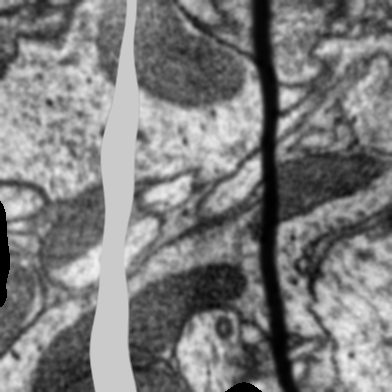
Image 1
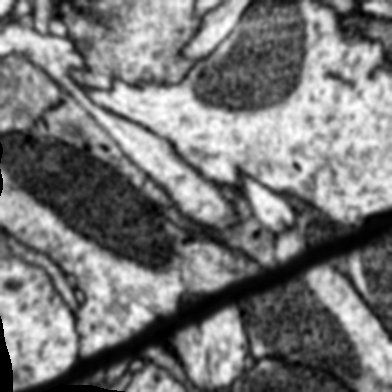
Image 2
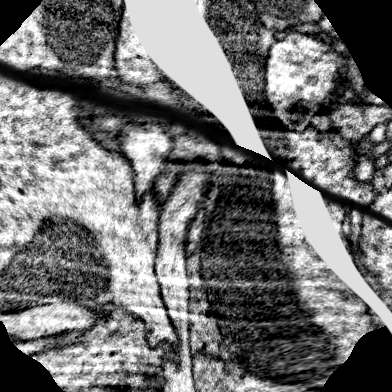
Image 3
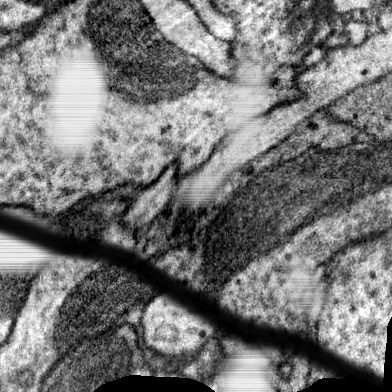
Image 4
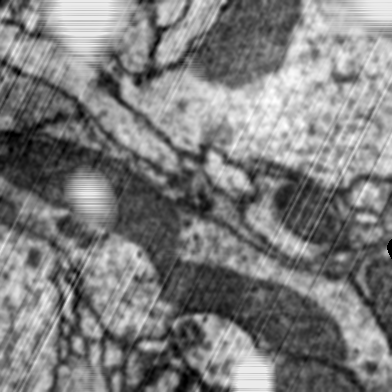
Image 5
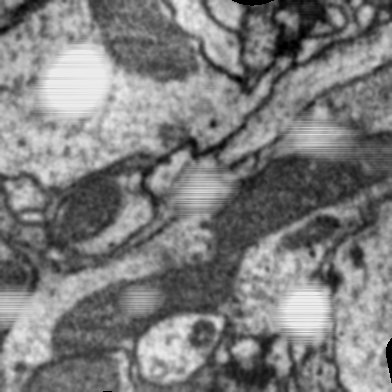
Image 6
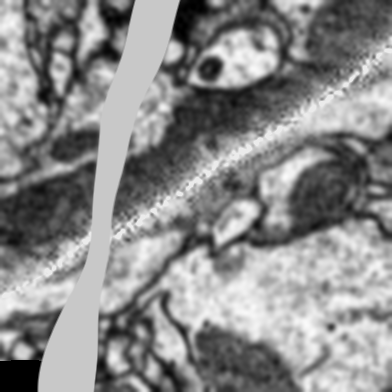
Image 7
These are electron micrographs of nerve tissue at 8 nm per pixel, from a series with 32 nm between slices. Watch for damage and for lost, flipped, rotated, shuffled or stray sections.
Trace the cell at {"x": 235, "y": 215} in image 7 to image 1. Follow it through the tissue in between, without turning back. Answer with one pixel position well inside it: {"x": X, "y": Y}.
{"x": 162, "y": 197}

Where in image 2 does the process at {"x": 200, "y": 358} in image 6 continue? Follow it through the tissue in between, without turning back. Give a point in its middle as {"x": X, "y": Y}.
{"x": 205, "y": 337}

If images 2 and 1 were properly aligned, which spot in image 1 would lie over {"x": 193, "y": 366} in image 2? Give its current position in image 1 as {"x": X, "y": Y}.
{"x": 220, "y": 384}

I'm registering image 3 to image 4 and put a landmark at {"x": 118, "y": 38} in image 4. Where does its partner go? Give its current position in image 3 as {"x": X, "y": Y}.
{"x": 41, "y": 268}

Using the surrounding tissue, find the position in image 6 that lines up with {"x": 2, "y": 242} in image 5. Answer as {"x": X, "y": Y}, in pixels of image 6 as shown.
{"x": 389, "y": 242}

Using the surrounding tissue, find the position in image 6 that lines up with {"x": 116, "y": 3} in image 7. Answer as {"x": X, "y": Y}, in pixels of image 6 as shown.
{"x": 263, "y": 390}

